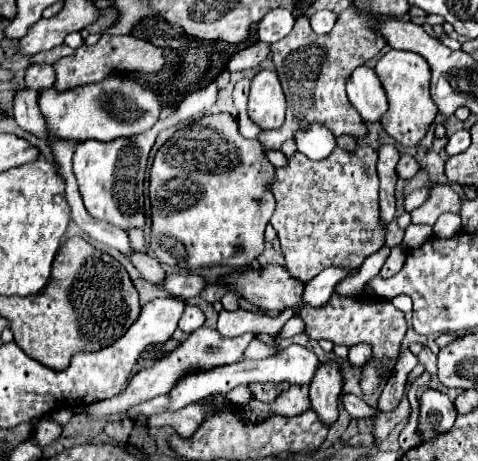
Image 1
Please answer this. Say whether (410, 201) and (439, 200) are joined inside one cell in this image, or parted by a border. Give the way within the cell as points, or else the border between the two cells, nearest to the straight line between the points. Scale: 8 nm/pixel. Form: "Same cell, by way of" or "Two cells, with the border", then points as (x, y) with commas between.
Two cells, with the border (411, 213), (415, 208), (418, 208), (420, 205), (423, 205), (429, 199), (431, 185)

